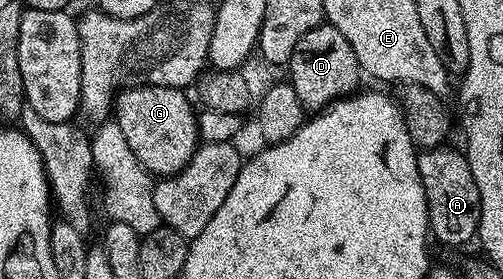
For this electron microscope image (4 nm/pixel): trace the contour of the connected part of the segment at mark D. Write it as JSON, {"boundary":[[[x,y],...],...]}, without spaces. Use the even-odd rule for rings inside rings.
{"boundary":[[[329,24],[312,28],[304,32],[304,36],[300,36],[300,44],[296,44],[288,63],[289,70],[290,86],[296,88],[300,104],[310,112],[321,111],[338,99],[353,95],[359,89],[360,71],[356,52],[352,52],[352,44],[344,40],[343,34]]]}

